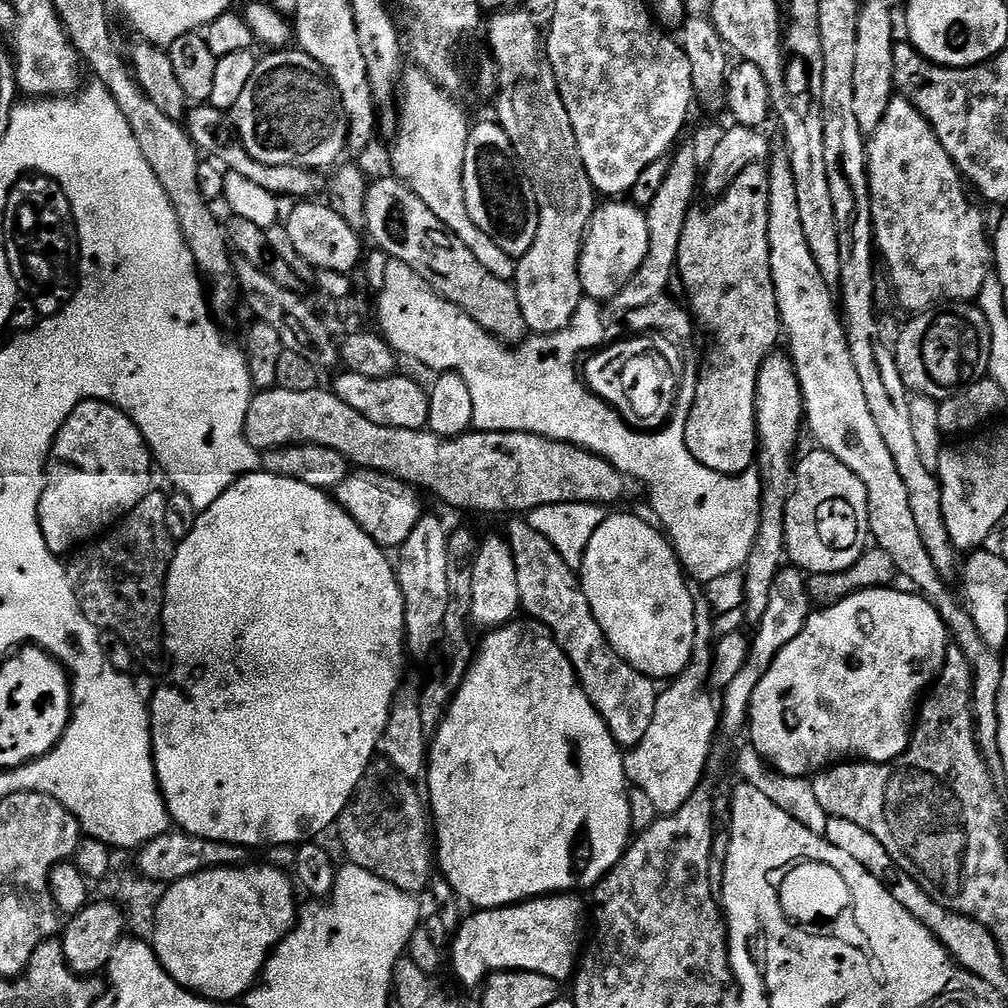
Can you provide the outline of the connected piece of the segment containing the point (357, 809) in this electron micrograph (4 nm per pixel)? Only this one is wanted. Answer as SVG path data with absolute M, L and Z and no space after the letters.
M373 759L360 779L360 785L352 795L347 806L342 810L340 819L336 821L335 831L340 831L340 844L351 863L362 866L362 870L370 870L378 878L390 882L390 886L398 886L398 890L420 894L434 880L434 844L430 839L430 816L426 811L426 800L416 793L417 785L407 780L389 760Z

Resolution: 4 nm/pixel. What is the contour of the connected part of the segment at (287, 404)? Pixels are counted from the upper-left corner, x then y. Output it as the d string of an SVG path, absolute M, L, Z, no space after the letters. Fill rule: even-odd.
M278 387L257 391L252 397L252 401L248 407L248 413L246 414L244 437L248 439L248 445L257 450L287 448L289 444L317 444L318 446L326 446L330 450L342 454L349 465L355 466L357 469L367 470L369 472L381 472L387 476L393 476L404 484L412 485L417 490L423 490L425 493L427 493L426 491L433 492L442 503L449 504L452 508L465 508L468 512L516 512L512 514L527 514L533 512L535 508L541 508L547 504L599 504L601 506L609 506L608 504L618 503L627 494L628 487L630 487L628 477L621 474L609 460L593 452L587 452L585 448L579 448L561 440L551 440L545 436L535 436L529 432L477 432L475 430L469 430L462 436L445 438L436 435L431 430L402 430L401 428L391 428L390 426L378 426L374 422L370 422L370 418L358 414L358 410L354 410L354 406L346 406L346 402L342 402L342 398L338 398L335 392L331 390L325 390L323 392L319 387L314 390L306 390L305 392L282 390Z

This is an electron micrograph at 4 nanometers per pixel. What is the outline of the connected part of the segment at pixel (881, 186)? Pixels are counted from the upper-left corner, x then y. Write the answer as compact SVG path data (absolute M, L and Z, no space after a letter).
M894 98L888 103L888 109L883 118L878 122L878 126L871 129L870 139L866 144L866 155L868 158L868 191L870 197L870 228L874 233L874 244L884 255L884 260L888 263L888 276L892 279L892 288L896 291L896 296L900 299L900 304L904 308L909 308L909 313L919 314L943 305L945 302L972 302L979 297L982 282L988 275L990 266L990 236L984 233L984 220L980 217L980 212L972 208L968 201L968 196L964 193L966 189L965 181L962 179L956 163L946 154L944 147L938 142L938 138L932 133L931 126L926 122L926 118L917 110L910 101L903 98Z

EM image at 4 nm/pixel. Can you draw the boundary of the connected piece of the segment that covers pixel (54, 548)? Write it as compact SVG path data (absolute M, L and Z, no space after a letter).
M83 400L56 432L52 454L46 461L44 493L38 506L38 518L48 549L56 557L63 557L63 552L71 553L77 546L99 537L105 529L127 516L130 509L138 506L138 502L153 491L152 468L154 472L154 457L148 450L148 443L142 438L135 422L121 408L103 404L100 400Z

